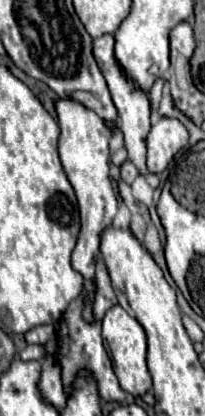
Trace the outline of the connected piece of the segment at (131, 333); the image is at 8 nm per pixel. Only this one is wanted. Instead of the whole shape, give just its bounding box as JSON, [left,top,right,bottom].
[103,304,151,396]

